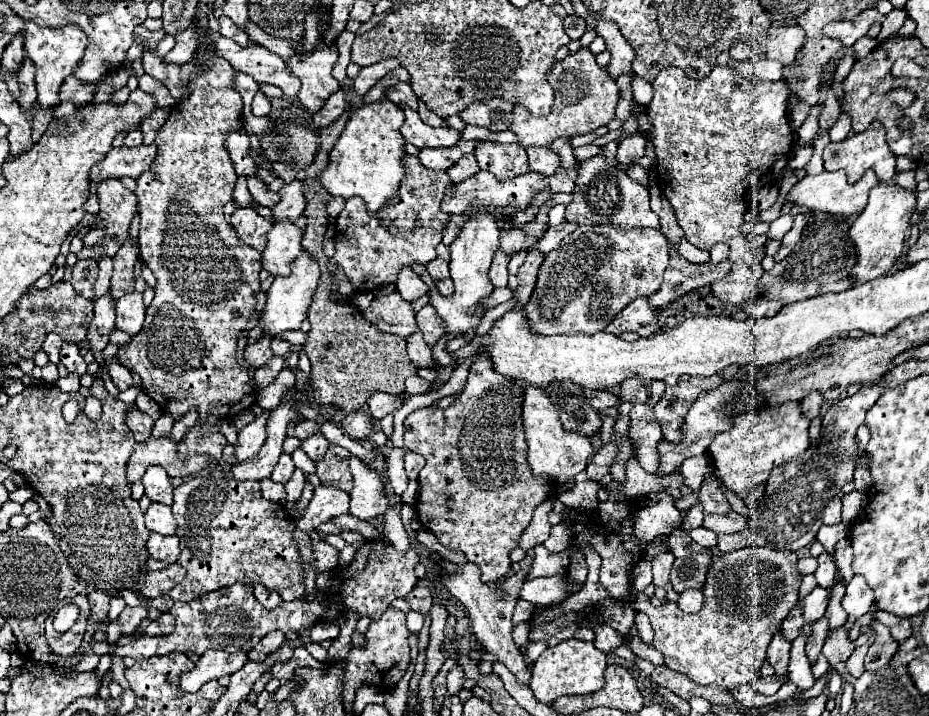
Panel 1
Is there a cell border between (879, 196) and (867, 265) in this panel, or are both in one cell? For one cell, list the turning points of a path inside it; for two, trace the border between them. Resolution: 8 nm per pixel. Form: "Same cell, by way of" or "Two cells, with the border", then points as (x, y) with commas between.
Same cell, by way of (876, 232)

